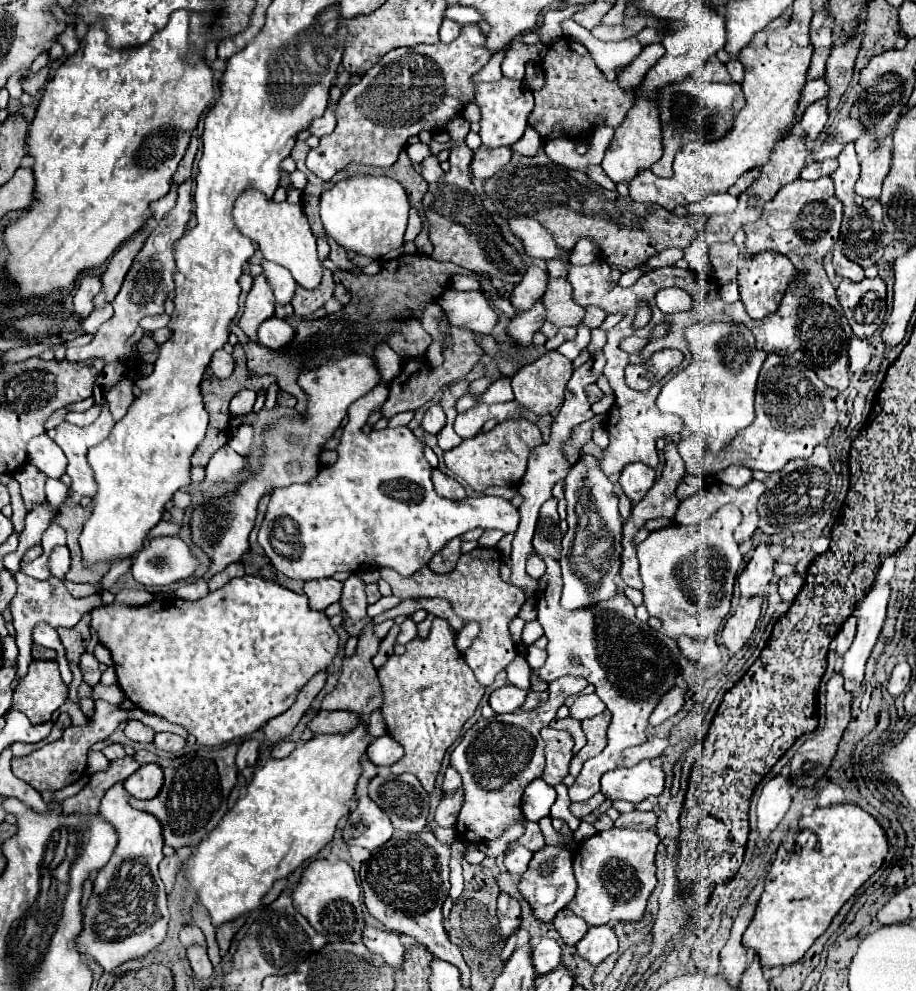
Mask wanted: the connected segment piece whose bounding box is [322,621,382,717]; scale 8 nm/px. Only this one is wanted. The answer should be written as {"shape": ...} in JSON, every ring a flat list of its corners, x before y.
{"shape":[[370,621,360,637,358,637,358,647,356,647,356,653,348,659,344,659,344,667,342,667,342,675,338,679,338,685,332,693,328,693,324,699,322,699,322,709,324,711,354,711,362,717,368,717,372,711,380,709,382,707,382,687,380,687,380,681,376,677,376,669,372,665,372,657,378,653,378,647,380,647,380,637,374,633,374,623]]}

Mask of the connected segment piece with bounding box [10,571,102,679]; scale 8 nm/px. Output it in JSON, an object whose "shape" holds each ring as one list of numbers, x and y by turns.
{"shape":[[18,571,14,575,14,579,16,579,16,585,18,585,18,591,16,591,14,599,10,601,10,611,12,611,12,617,14,617,12,625,16,629,16,645,20,649,18,671,16,671,16,679,20,679,20,677,26,675,28,665,32,661,32,655,28,655,28,649,32,645,32,627,34,627,34,623,46,621,52,627,74,627,82,619,82,615,86,615,88,611,100,607,102,601,100,601,98,595,90,595,90,597,84,597,84,599,74,599,66,591,66,587,62,585,62,581,56,579,54,575,50,579,38,581,38,579,28,577,22,571]]}

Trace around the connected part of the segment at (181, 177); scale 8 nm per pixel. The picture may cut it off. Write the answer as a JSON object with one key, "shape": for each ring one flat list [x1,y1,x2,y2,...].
{"shape":[[192,137,186,155,184,155,182,163,178,165,178,171,176,171,174,177,172,177,172,187,178,187,178,185,182,185,186,179,190,179,190,175,192,175,192,163,194,163,196,151,198,151,198,139]]}

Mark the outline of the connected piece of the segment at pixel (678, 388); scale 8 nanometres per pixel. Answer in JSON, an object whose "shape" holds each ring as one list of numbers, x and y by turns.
{"shape":[[694,323,684,329,684,339,692,351,692,363,664,383,656,407,682,417,690,435,704,441,706,449,720,453,732,443,738,431,754,421,756,379,766,353,756,349,754,335,744,325]]}

